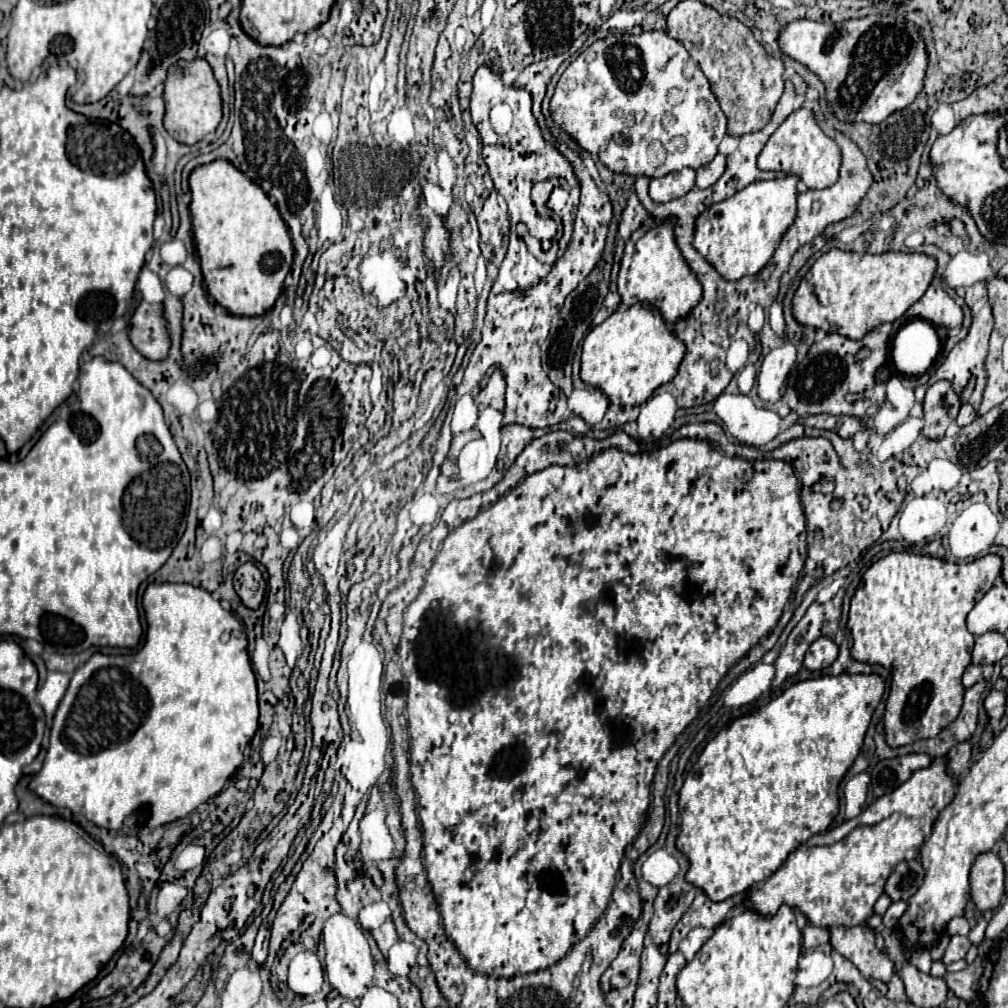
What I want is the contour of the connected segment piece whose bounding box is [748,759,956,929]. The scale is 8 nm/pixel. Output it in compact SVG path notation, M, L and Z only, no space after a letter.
M944 759L934 761L926 769L914 771L912 777L904 785L900 785L894 793L882 795L866 811L858 815L860 825L852 831L852 837L846 837L846 821L844 821L832 831L810 837L804 845L792 851L788 859L764 883L750 889L748 893L750 909L764 917L772 917L778 911L778 907L786 903L792 909L802 911L814 927L830 929L834 925L846 925L846 927L864 925L864 921L874 915L874 903L884 893L884 885L890 873L894 871L894 865L898 865L898 861L910 861L918 857L922 843L932 833L936 815L954 799L954 793L956 793L956 783L948 775Z

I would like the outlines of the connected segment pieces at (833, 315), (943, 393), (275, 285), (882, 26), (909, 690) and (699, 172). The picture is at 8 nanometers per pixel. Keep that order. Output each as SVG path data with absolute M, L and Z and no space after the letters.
M832 249L816 259L806 277L800 281L792 315L800 325L840 333L848 339L862 339L874 327L896 321L928 289L936 271L936 259L924 253L852 253Z
M936 381L928 387L926 397L922 401L924 409L924 429L922 433L928 439L944 437L946 427L956 419L960 411L960 399L954 393L948 381Z
M212 161L206 165L196 167L190 173L190 215L192 215L192 233L196 255L200 259L204 287L208 295L214 297L218 305L222 305L232 315L264 315L268 309L274 307L276 299L282 293L282 285L286 275L290 273L294 247L288 237L288 227L280 217L278 209L266 197L266 193L250 181L242 171L238 171L230 161Z
M866 15L830 25L798 19L780 29L778 45L784 55L806 65L824 83L826 101L842 123L882 123L894 111L908 107L922 91L928 67L918 27L890 15Z
M890 553L868 567L862 575L862 587L856 589L850 601L848 629L852 635L850 655L854 659L878 661L892 671L890 695L884 711L884 735L890 747L902 747L918 739L936 737L940 729L950 725L962 707L964 687L960 683L964 669L970 665L974 635L966 627L966 615L974 603L992 587L1000 575L1002 559L984 555L972 563L948 563L930 555Z
M718 153L708 165L702 165L696 169L696 187L698 189L712 187L720 179L724 169L726 169L726 157Z

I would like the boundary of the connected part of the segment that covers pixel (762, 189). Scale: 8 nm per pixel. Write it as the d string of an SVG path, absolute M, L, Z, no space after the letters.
M796 175L754 181L736 195L706 207L696 219L692 245L726 281L738 281L746 275L758 273L770 261L786 229L794 223L798 195L796 183Z

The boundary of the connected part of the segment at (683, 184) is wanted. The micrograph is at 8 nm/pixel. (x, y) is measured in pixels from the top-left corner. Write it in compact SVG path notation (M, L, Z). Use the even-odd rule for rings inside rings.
M682 169L676 173L668 173L662 179L650 181L650 197L656 203L666 203L686 195L694 187L694 169Z

